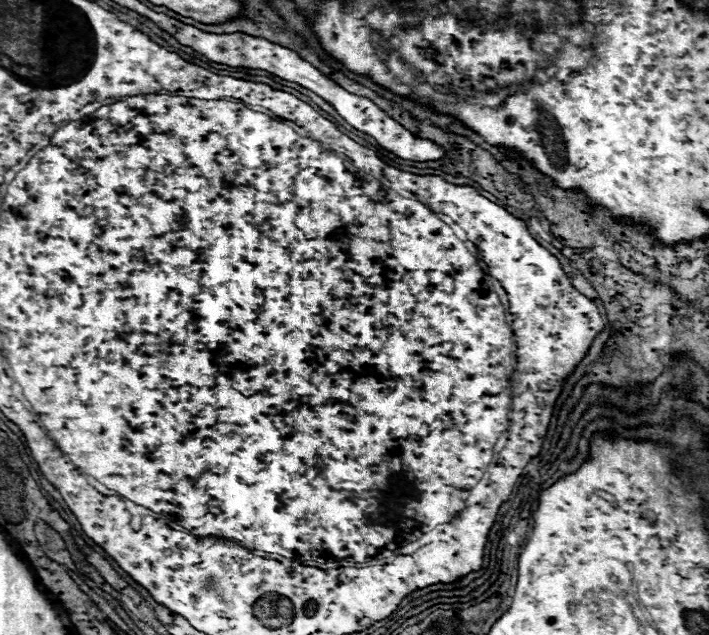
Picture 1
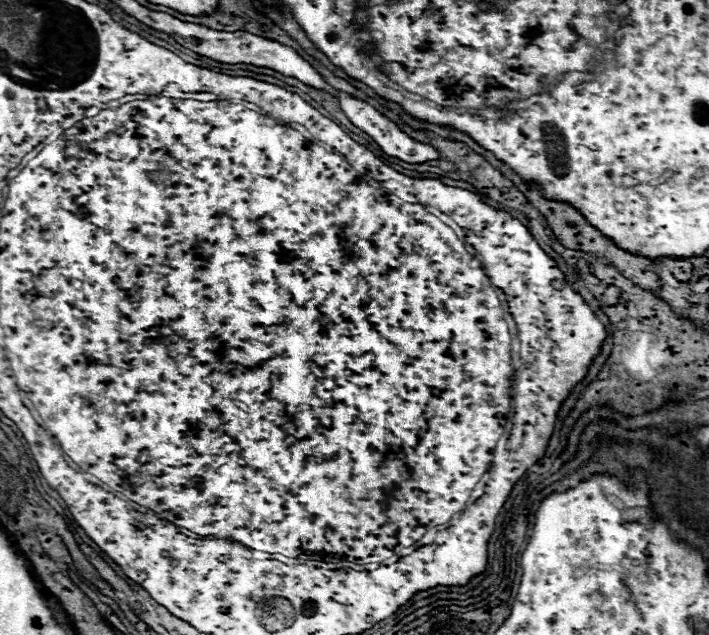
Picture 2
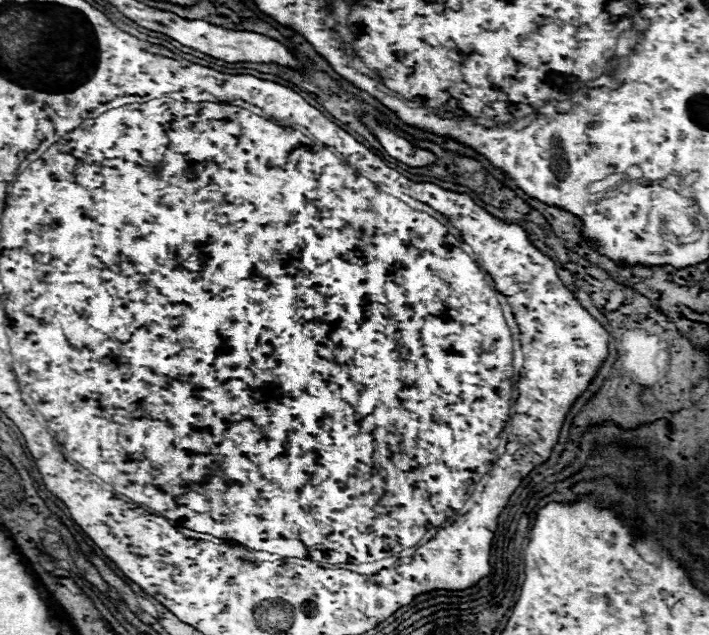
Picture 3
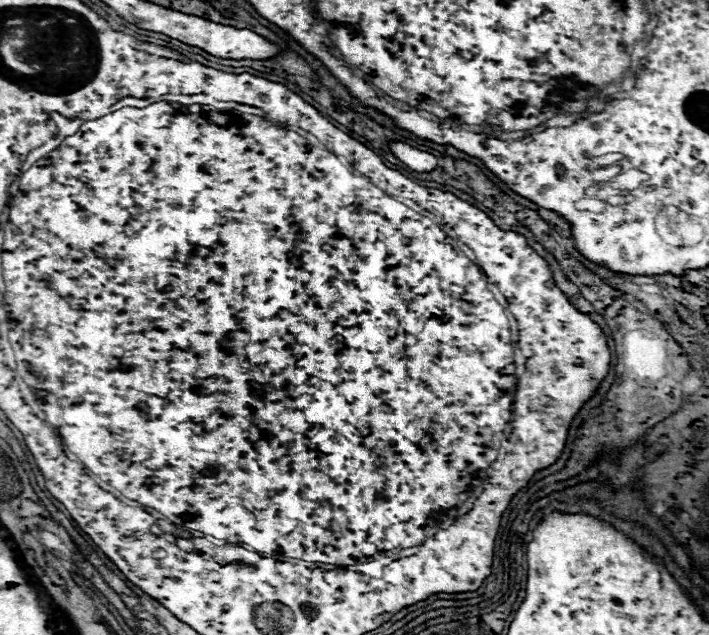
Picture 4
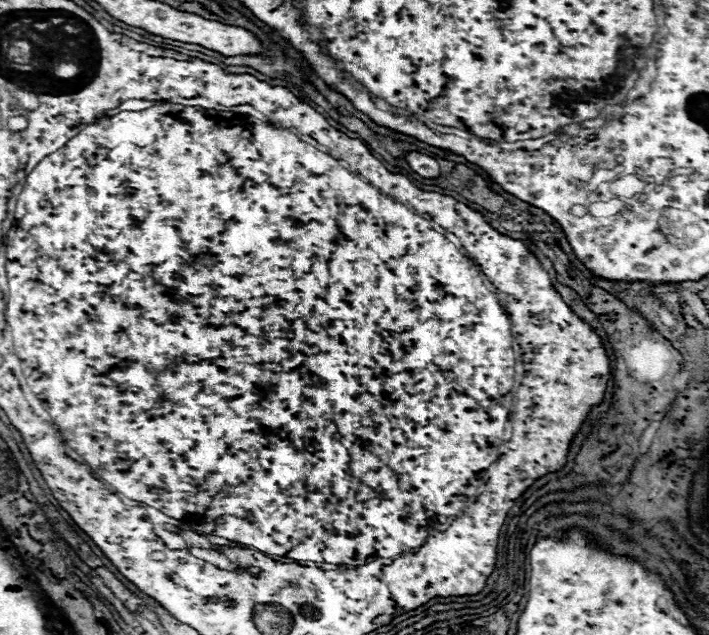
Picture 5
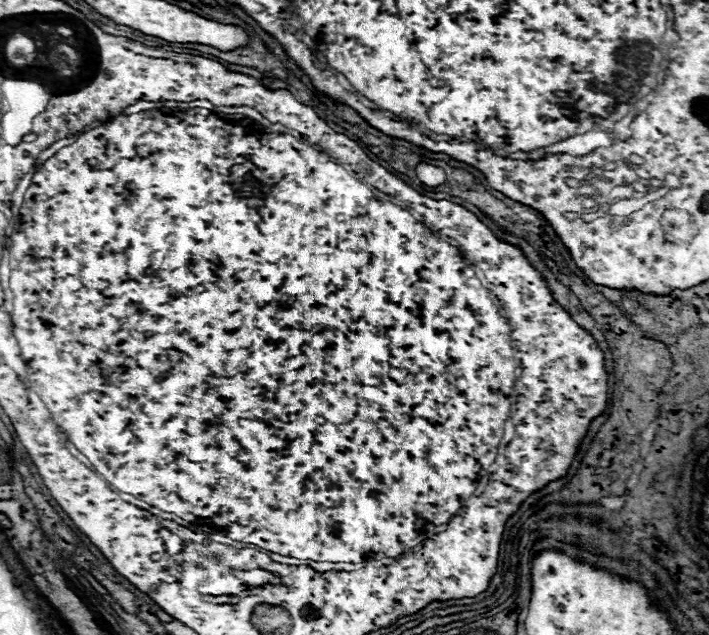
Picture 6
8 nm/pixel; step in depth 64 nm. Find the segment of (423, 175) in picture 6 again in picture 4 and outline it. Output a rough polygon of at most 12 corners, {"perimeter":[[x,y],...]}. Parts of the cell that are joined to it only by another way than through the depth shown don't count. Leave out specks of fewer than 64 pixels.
{"perimeter":[[390,140],[388,148],[416,172],[436,168],[436,156],[404,142]]}

